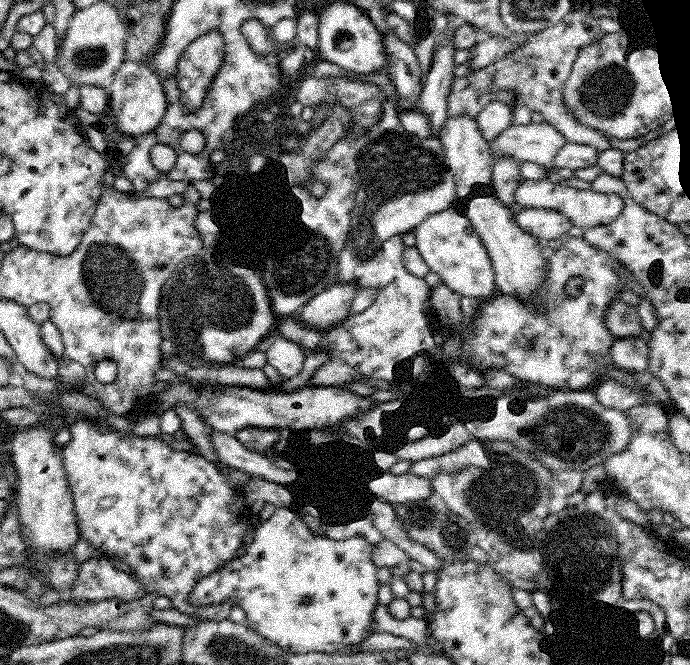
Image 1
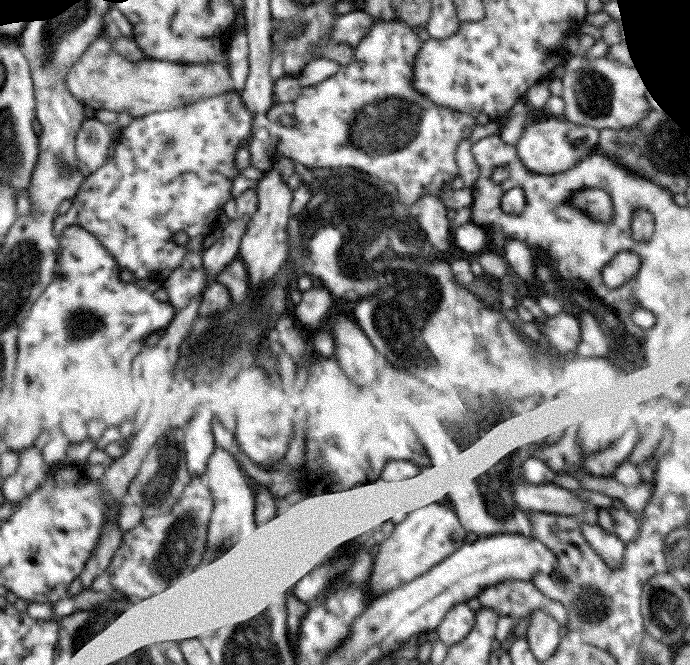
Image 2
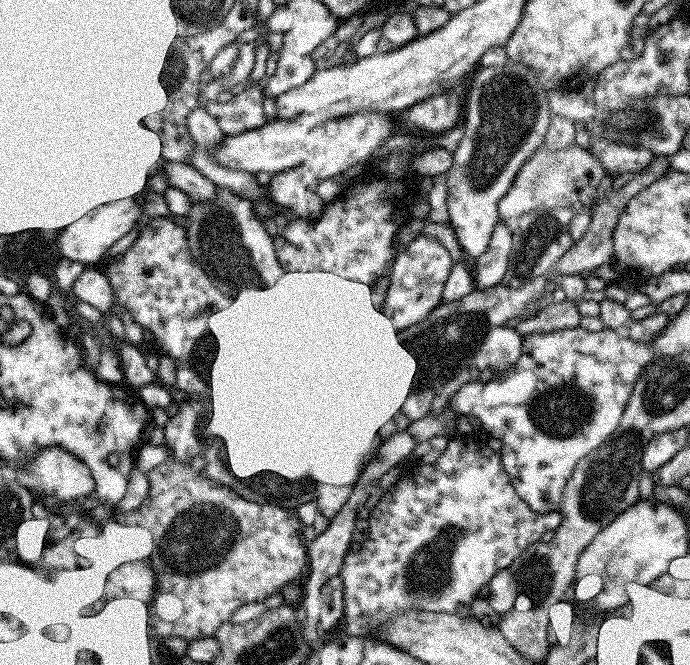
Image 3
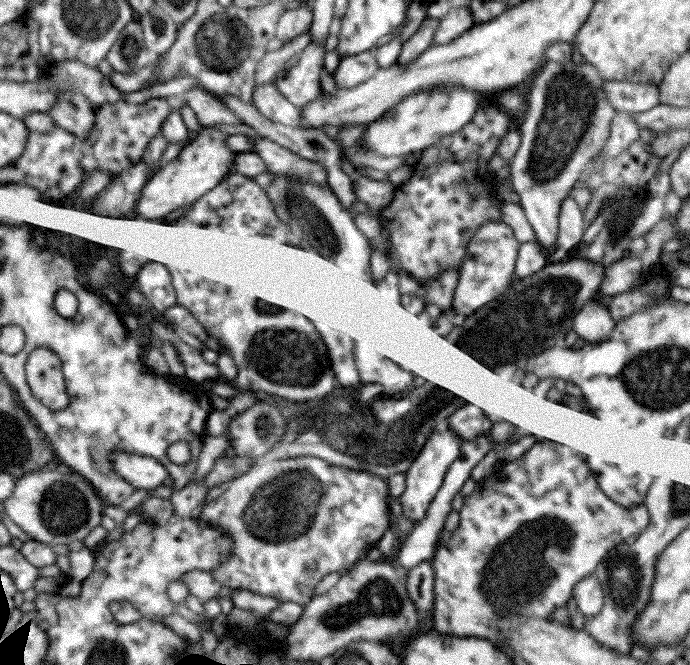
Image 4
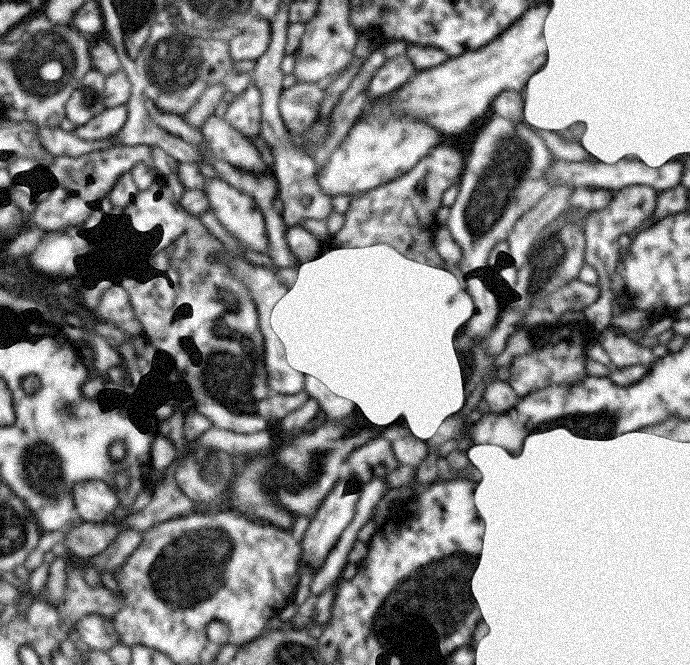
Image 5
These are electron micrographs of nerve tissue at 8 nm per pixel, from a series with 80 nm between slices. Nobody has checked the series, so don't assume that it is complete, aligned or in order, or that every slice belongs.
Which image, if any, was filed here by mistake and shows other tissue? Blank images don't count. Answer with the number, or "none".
none

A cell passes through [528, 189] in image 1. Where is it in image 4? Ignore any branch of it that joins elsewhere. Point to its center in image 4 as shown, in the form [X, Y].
[372, 14]

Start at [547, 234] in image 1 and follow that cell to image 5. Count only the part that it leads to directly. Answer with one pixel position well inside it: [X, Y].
[300, 105]

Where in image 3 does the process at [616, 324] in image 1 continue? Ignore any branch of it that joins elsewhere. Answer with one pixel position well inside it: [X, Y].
[399, 29]

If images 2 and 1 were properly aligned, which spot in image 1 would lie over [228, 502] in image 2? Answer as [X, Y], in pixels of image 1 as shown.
[472, 460]

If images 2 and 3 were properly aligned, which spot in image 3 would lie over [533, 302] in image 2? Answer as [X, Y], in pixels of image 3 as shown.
[107, 323]

